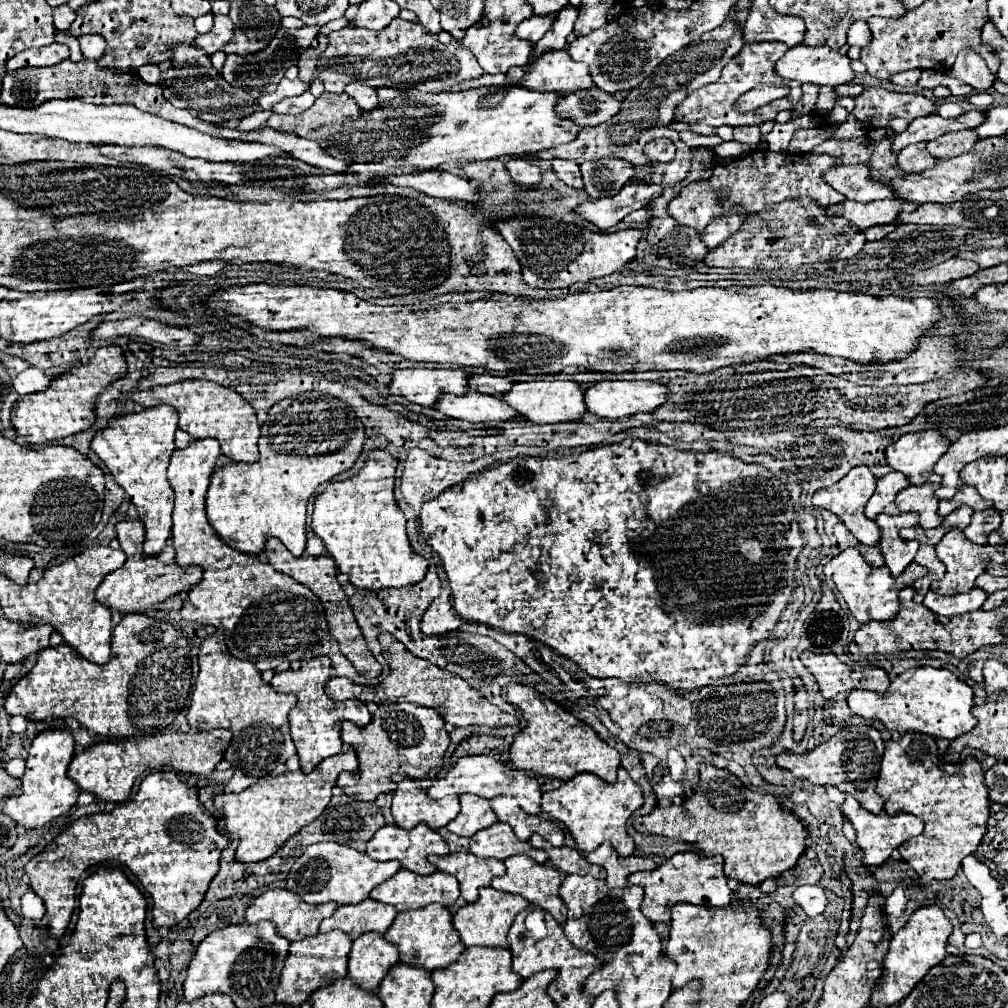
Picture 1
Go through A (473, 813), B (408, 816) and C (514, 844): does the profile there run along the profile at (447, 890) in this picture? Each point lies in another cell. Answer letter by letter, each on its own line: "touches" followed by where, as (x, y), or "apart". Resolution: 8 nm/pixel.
A: apart
B: apart
C: apart

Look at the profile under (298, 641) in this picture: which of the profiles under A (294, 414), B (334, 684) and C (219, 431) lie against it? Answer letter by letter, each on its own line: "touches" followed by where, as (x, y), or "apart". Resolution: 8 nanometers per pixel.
A: touches (214, 528)
B: apart
C: touches (213, 438)

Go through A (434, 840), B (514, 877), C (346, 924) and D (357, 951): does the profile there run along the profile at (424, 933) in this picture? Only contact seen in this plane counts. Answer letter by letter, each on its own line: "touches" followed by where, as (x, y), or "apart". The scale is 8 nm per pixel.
A: apart
B: apart
C: touches (391, 923)
D: touches (394, 945)

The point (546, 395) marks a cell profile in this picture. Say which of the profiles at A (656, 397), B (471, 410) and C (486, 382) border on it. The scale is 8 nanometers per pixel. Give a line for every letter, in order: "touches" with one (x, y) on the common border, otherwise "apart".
A: touches (584, 400)
B: touches (511, 406)
C: touches (510, 390)

